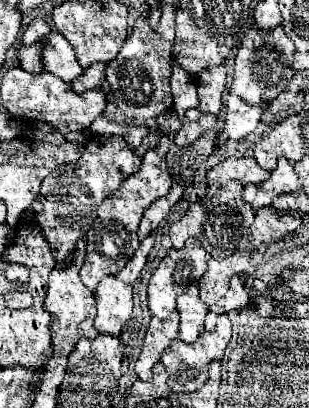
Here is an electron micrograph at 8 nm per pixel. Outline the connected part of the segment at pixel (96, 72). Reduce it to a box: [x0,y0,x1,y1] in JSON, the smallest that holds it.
[71,63,105,93]

